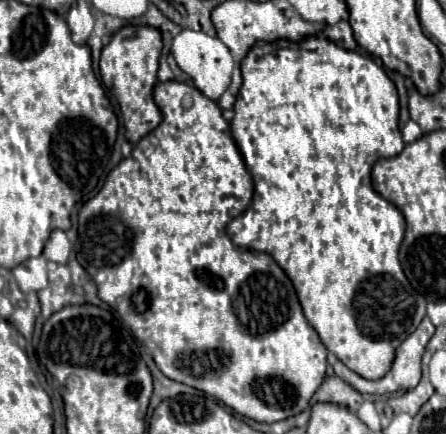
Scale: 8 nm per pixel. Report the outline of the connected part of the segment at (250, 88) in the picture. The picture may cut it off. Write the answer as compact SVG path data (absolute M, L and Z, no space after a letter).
M310 36L304 42L278 40L278 42L270 42L264 46L254 46L248 52L248 56L242 60L242 80L244 82L238 92L236 104L234 104L234 120L231 120L229 124L230 132L236 140L236 146L242 154L242 160L244 160L248 172L252 174L254 198L243 216L234 218L228 224L226 234L230 236L230 240L236 246L270 254L278 262L278 266L288 274L288 278L292 280L296 294L298 294L298 300L300 300L300 306L304 310L304 316L306 316L308 324L318 332L322 344L338 360L342 360L352 372L358 372L358 376L362 376L366 380L378 380L390 370L390 364L394 362L394 352L396 352L398 344L402 344L402 340L406 340L406 336L410 336L410 332L414 332L414 328L418 328L420 320L426 314L424 296L418 294L418 298L416 298L416 292L410 286L408 278L404 276L404 270L398 260L398 248L402 244L404 226L406 226L404 216L398 212L398 208L394 204L390 204L388 200L384 200L382 196L378 196L374 192L372 180L370 180L370 170L376 160L392 158L398 152L402 152L402 148L404 148L404 140L402 140L402 134L398 128L396 86L386 76L382 66L378 66L372 58L366 58L366 56L352 52L352 50L344 50L344 48L336 46L334 42L330 42L328 38L318 38L318 36Z

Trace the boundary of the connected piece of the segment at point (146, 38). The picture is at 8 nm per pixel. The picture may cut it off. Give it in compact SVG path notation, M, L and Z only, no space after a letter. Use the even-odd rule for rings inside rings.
M124 26L102 48L100 76L102 76L104 86L114 94L114 98L120 104L120 112L124 116L126 140L132 146L136 146L140 142L140 138L144 138L148 132L152 132L162 120L160 110L152 98L160 52L162 52L162 36L152 26Z

